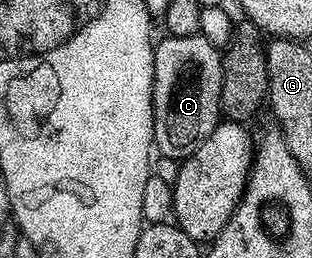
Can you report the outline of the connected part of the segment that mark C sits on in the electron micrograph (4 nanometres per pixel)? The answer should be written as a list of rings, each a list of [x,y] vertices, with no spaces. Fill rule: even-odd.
[[[167,34],[154,43],[153,146],[167,158],[182,160],[197,152],[221,121],[221,76],[223,55],[220,47],[209,44],[203,34],[173,36]]]

